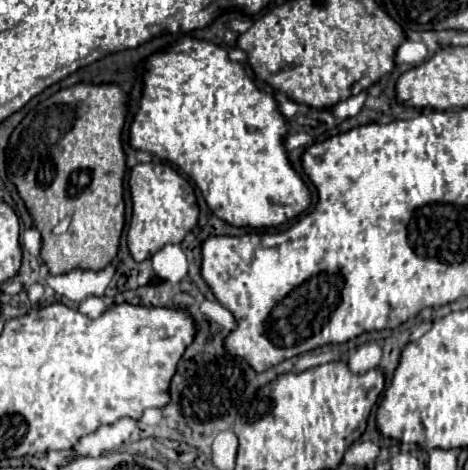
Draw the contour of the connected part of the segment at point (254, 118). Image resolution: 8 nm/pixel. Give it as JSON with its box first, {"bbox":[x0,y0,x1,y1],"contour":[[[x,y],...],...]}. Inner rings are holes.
{"bbox":[130,36,312,228],"contour":[[[184,36],[180,38],[170,50],[166,52],[160,52],[160,54],[154,54],[146,60],[144,64],[146,72],[144,72],[144,92],[142,92],[142,102],[140,102],[140,110],[134,118],[134,124],[130,126],[130,144],[136,148],[136,150],[146,150],[162,160],[168,160],[172,164],[176,164],[180,170],[184,170],[196,184],[198,188],[202,190],[204,198],[206,198],[206,204],[210,206],[210,210],[214,212],[214,216],[218,216],[220,220],[232,224],[232,226],[250,226],[250,228],[274,228],[274,226],[280,226],[288,220],[294,220],[296,216],[300,216],[304,210],[308,210],[310,206],[310,200],[312,200],[312,194],[310,194],[310,188],[306,186],[306,182],[298,176],[298,172],[292,168],[290,160],[288,160],[288,154],[286,154],[286,146],[284,146],[284,140],[286,140],[286,134],[288,134],[288,126],[286,126],[286,120],[278,108],[278,102],[274,100],[272,94],[266,94],[262,92],[254,80],[246,74],[244,66],[240,62],[234,62],[228,58],[226,50],[212,44],[212,42],[206,42],[206,40],[196,40],[196,38],[190,38],[190,36]]]}

